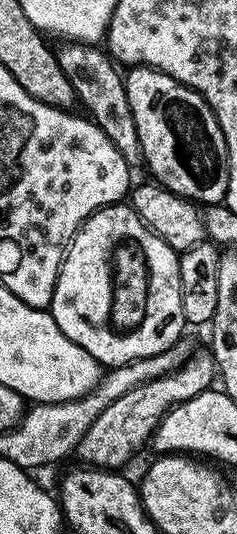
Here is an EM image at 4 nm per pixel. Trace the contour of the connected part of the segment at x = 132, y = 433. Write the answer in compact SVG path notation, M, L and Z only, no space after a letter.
M198 351L186 364L157 380L145 380L131 386L124 396L108 403L103 412L89 426L77 449L88 465L99 470L119 470L123 463L155 435L159 421L175 407L197 394L208 391L217 380L217 365L210 351Z

